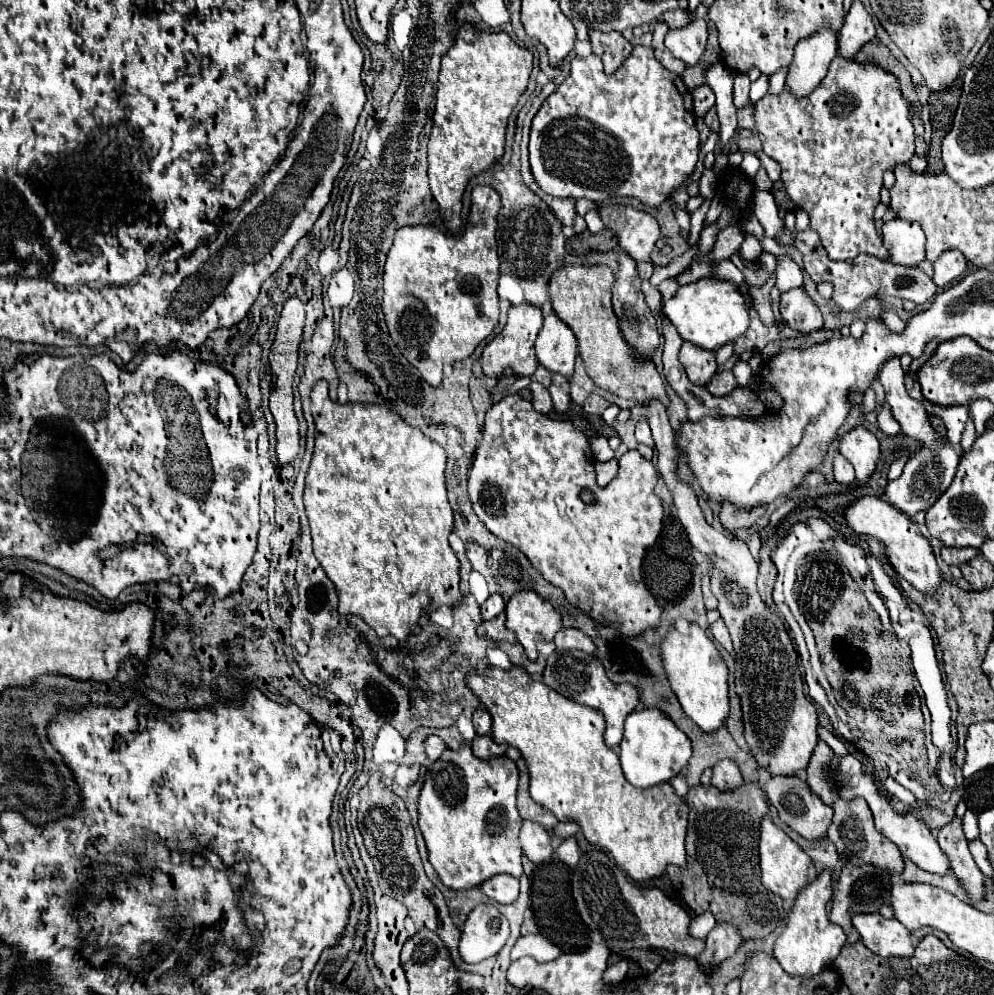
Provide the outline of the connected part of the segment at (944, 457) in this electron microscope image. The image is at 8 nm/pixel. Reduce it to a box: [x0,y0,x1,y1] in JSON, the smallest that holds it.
[886,443,960,517]

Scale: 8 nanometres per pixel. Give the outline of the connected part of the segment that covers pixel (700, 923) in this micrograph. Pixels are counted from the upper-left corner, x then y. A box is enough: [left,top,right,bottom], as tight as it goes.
[690,911,716,939]

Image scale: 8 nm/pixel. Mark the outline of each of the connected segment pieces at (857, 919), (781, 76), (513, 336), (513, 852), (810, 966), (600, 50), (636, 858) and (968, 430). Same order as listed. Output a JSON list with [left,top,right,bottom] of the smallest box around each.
[[852,913,914,957],[770,67,788,93],[480,303,542,377],[418,745,522,891],[774,871,846,975],[590,31,634,75],[466,667,690,883],[961,414,977,452]]

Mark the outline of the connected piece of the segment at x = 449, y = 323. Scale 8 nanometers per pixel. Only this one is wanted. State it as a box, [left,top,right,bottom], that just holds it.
[384,185,500,387]

